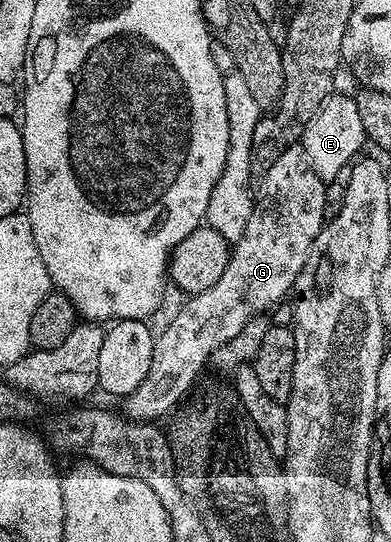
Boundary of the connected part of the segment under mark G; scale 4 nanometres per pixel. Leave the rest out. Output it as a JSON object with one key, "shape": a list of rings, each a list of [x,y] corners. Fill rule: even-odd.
{"shape":[[[301,146],[283,150],[283,154],[275,158],[275,166],[271,166],[271,170],[267,170],[265,177],[256,185],[247,230],[243,230],[243,234],[232,245],[227,270],[223,270],[219,282],[215,282],[211,290],[203,290],[198,296],[189,296],[186,304],[174,314],[173,321],[162,332],[156,333],[151,370],[147,372],[147,378],[143,378],[143,382],[123,400],[123,412],[128,419],[157,422],[160,416],[168,417],[182,403],[180,400],[188,394],[197,375],[212,361],[215,350],[231,342],[231,338],[235,338],[235,334],[239,334],[239,330],[243,330],[251,318],[268,313],[268,308],[275,307],[284,296],[286,299],[292,293],[295,278],[299,278],[299,270],[303,270],[303,262],[307,262],[307,254],[311,254],[311,246],[319,230],[325,226],[325,185],[326,181],[321,180],[309,167]]]}

